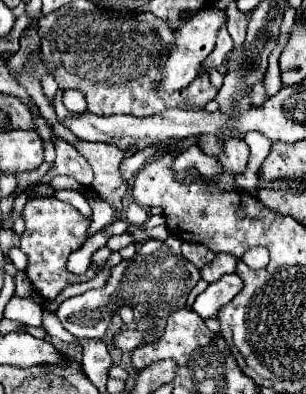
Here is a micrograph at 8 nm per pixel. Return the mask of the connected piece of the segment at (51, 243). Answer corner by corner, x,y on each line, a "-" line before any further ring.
31,198
23,208
23,220
25,220
25,232
21,236
21,250
29,256
27,276
33,282
33,288
37,294
41,294
45,300
53,300
65,286
73,282
81,282
83,278
73,276
65,270
67,256
81,248
87,240
87,230
91,220
85,218
79,210
75,210
71,204
61,202
57,198

